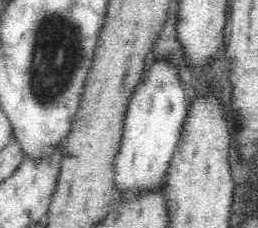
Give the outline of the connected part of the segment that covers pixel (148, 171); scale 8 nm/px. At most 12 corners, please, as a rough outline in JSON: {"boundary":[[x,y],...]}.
{"boundary":[[149,53],[124,113],[118,193],[164,182],[187,104]]}

